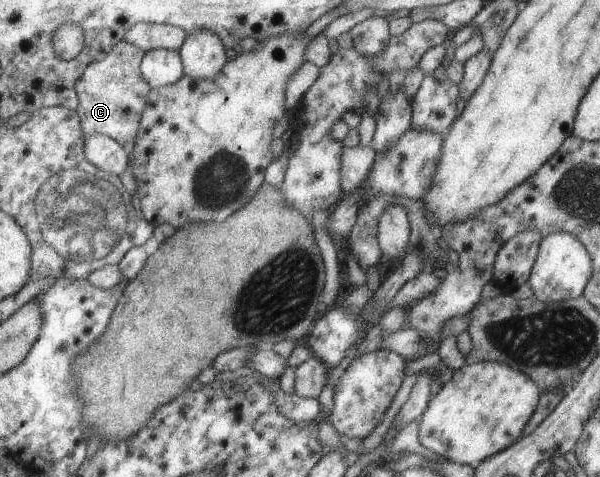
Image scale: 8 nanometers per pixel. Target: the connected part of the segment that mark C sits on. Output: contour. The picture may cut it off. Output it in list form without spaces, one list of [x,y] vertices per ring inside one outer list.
[[[118,41],[101,61],[94,61],[85,66],[80,78],[74,83],[79,100],[74,111],[79,118],[83,134],[105,134],[121,144],[127,153],[132,150],[141,112],[151,89],[141,77],[139,69],[143,54],[141,48]]]

